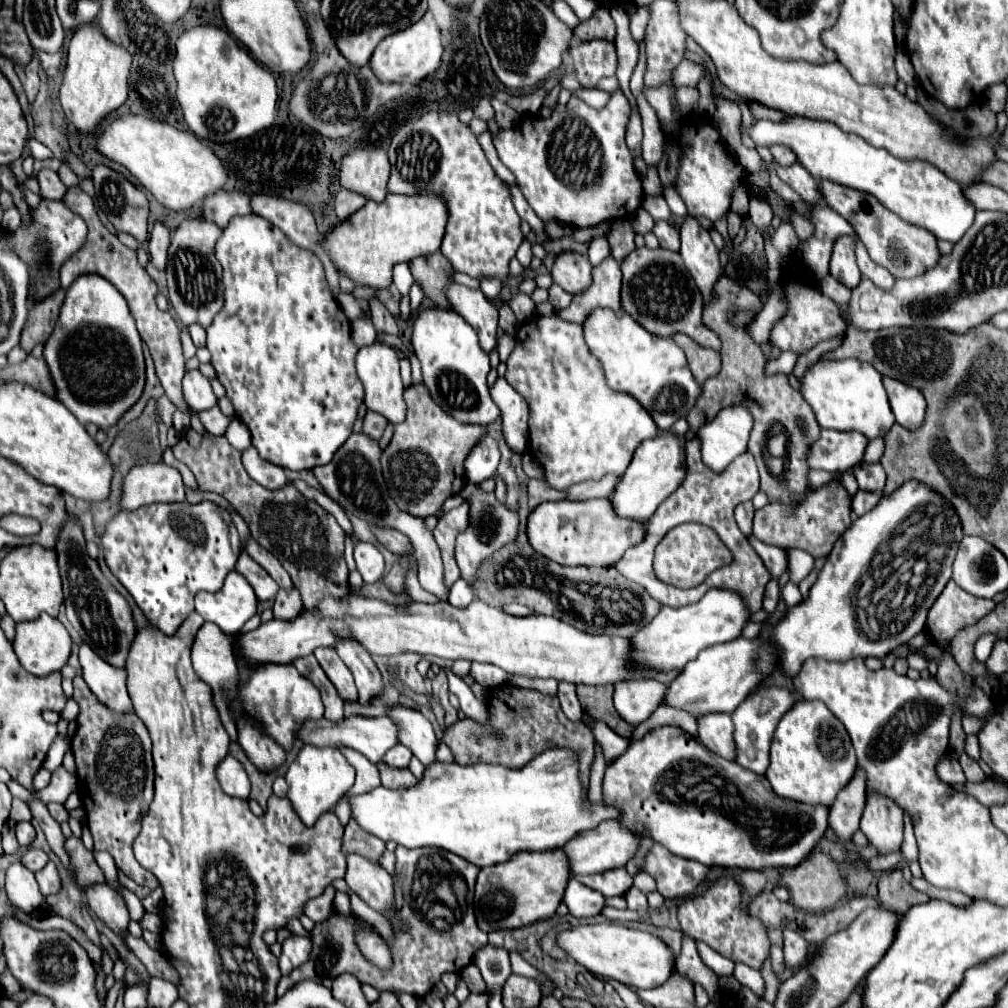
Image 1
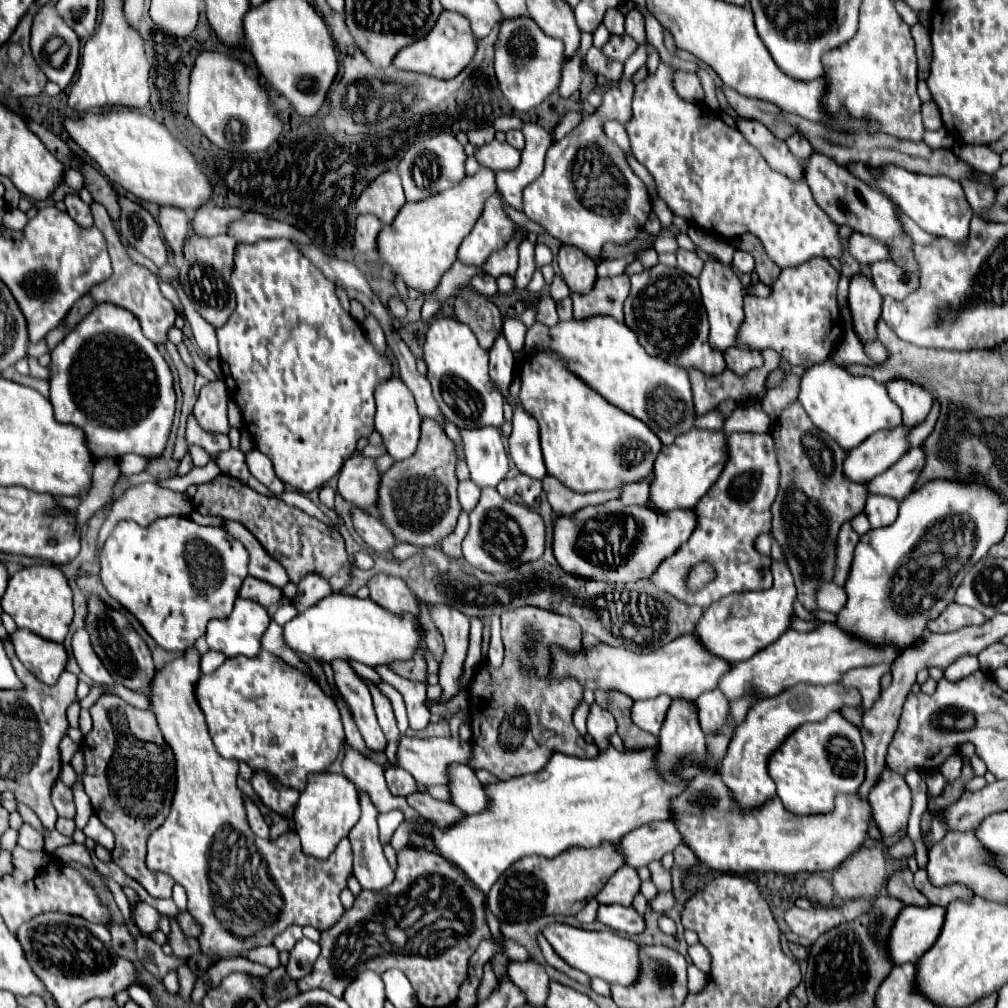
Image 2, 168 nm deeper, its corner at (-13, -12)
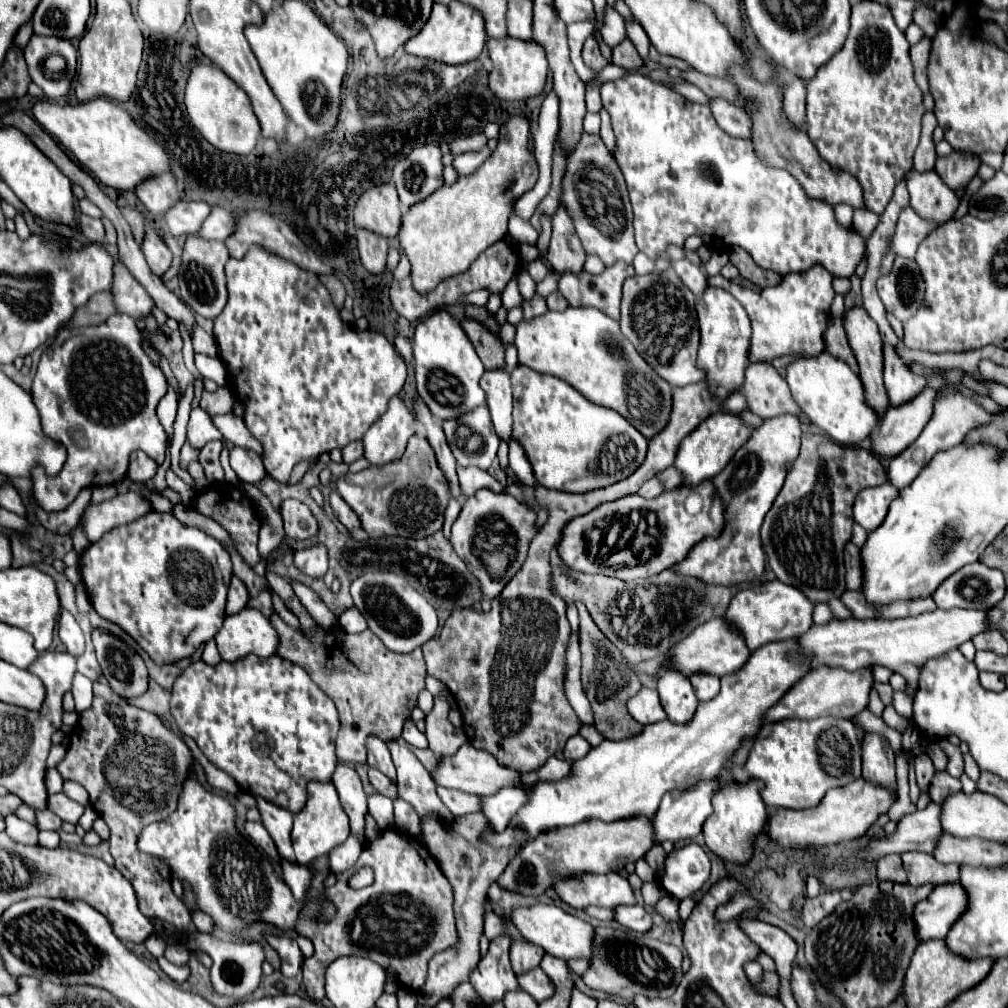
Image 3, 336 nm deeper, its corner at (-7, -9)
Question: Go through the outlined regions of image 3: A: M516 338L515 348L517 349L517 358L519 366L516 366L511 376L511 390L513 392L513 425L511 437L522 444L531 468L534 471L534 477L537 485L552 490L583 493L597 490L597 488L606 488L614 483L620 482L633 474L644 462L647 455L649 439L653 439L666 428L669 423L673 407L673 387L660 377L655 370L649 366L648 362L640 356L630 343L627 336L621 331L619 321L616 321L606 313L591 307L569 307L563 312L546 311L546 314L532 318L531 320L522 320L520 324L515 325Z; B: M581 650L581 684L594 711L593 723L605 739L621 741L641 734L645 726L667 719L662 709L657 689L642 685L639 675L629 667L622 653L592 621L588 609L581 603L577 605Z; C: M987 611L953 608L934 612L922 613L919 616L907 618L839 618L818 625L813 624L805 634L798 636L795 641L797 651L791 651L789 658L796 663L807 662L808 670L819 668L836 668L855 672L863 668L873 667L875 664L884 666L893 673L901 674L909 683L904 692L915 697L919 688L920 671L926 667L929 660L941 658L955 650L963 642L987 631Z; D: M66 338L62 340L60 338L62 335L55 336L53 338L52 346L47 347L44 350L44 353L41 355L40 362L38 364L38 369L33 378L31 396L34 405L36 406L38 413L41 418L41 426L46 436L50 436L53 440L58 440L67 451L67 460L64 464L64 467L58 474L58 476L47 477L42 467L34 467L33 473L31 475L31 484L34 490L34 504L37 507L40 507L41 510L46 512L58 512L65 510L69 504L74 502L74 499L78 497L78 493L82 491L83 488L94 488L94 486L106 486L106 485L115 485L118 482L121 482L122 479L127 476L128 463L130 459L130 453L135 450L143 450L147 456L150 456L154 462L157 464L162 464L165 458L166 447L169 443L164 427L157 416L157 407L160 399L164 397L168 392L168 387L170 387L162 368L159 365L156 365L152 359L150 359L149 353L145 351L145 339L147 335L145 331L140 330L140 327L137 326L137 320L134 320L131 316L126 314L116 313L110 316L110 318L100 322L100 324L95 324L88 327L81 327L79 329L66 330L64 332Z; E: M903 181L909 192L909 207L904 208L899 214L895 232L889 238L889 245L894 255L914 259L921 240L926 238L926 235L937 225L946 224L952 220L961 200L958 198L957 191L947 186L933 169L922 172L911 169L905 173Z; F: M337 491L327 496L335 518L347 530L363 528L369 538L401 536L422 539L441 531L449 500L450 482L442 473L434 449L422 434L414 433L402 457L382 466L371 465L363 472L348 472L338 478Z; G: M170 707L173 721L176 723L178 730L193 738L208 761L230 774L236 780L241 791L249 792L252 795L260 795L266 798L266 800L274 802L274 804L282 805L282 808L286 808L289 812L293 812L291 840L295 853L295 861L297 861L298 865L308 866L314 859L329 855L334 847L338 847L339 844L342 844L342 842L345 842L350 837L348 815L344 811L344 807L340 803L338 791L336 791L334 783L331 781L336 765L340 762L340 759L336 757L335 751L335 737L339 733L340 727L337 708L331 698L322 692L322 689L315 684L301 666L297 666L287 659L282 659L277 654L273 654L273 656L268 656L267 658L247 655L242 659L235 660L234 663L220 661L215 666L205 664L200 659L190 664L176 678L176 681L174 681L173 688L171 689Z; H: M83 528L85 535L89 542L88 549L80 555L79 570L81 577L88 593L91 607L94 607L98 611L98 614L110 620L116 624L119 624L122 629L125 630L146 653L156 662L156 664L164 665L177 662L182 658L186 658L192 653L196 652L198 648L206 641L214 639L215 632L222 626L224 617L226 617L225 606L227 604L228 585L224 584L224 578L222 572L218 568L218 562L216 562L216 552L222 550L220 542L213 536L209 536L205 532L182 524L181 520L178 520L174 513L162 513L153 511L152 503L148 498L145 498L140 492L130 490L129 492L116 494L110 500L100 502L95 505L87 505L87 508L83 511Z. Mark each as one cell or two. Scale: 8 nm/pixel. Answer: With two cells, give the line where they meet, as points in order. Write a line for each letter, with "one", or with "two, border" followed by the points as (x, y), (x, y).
A: two, border (519, 364), (565, 380), (591, 401), (617, 411), (648, 439)
B: two, border (643, 686), (627, 701), (626, 709), (633, 719), (644, 726)
C: one
D: one
E: two, border (909, 207), (928, 222), (933, 222), (936, 225)
F: two, border (337, 490), (359, 519), (361, 527)
G: two, border (330, 781), (310, 780), (306, 785), (305, 802), (299, 810), (293, 813)
H: two, border (153, 511), (147, 511), (138, 519), (110, 528), (92, 543)

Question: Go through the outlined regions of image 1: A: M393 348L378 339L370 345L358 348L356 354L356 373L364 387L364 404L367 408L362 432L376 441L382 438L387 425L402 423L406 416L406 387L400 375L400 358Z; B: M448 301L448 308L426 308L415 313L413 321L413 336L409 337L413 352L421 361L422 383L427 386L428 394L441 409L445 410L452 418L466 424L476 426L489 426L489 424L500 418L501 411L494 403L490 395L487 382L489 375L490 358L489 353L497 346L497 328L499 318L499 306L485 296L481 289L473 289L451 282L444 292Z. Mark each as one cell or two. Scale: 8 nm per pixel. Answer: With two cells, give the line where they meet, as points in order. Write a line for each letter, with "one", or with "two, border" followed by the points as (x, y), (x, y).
A: two, border (367, 410), (374, 410), (382, 414), (389, 423)
B: two, border (448, 308), (456, 311), (466, 321), (476, 333), (481, 348), (488, 353)

